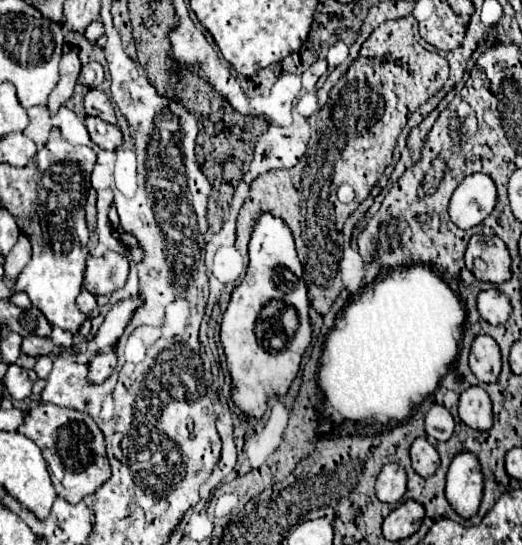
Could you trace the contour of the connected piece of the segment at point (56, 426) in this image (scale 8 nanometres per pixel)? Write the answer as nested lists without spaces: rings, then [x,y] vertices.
[[[41,403],[29,409],[25,423],[17,431],[39,445],[47,461],[53,487],[57,495],[67,503],[79,503],[85,495],[95,493],[97,487],[105,483],[111,475],[109,461],[105,455],[103,435],[99,433],[99,427],[87,413]]]

